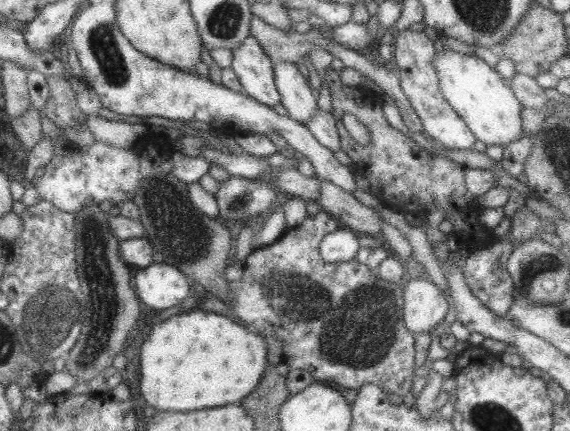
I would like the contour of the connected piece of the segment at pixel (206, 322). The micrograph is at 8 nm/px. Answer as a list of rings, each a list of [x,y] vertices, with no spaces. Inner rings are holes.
[[[203,309],[182,312],[183,315],[173,315],[152,327],[147,341],[143,343],[140,353],[140,387],[143,397],[149,407],[159,411],[193,411],[203,407],[221,407],[229,403],[237,403],[247,397],[262,378],[265,365],[271,358],[268,342],[261,334],[239,325],[229,317]]]

